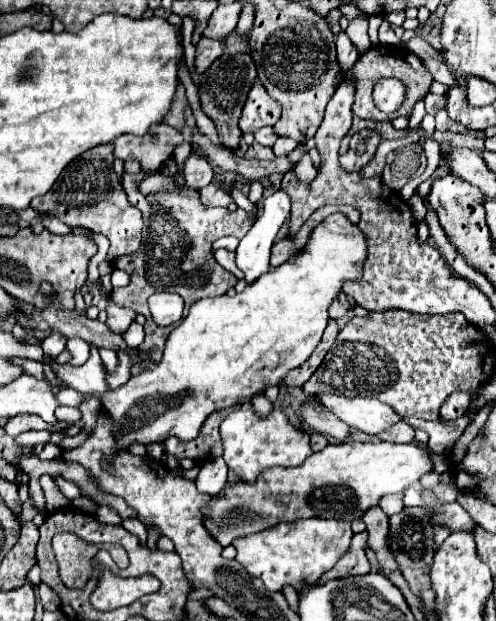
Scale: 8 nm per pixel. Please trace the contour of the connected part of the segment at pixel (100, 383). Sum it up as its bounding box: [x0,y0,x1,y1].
[52,345,110,399]

